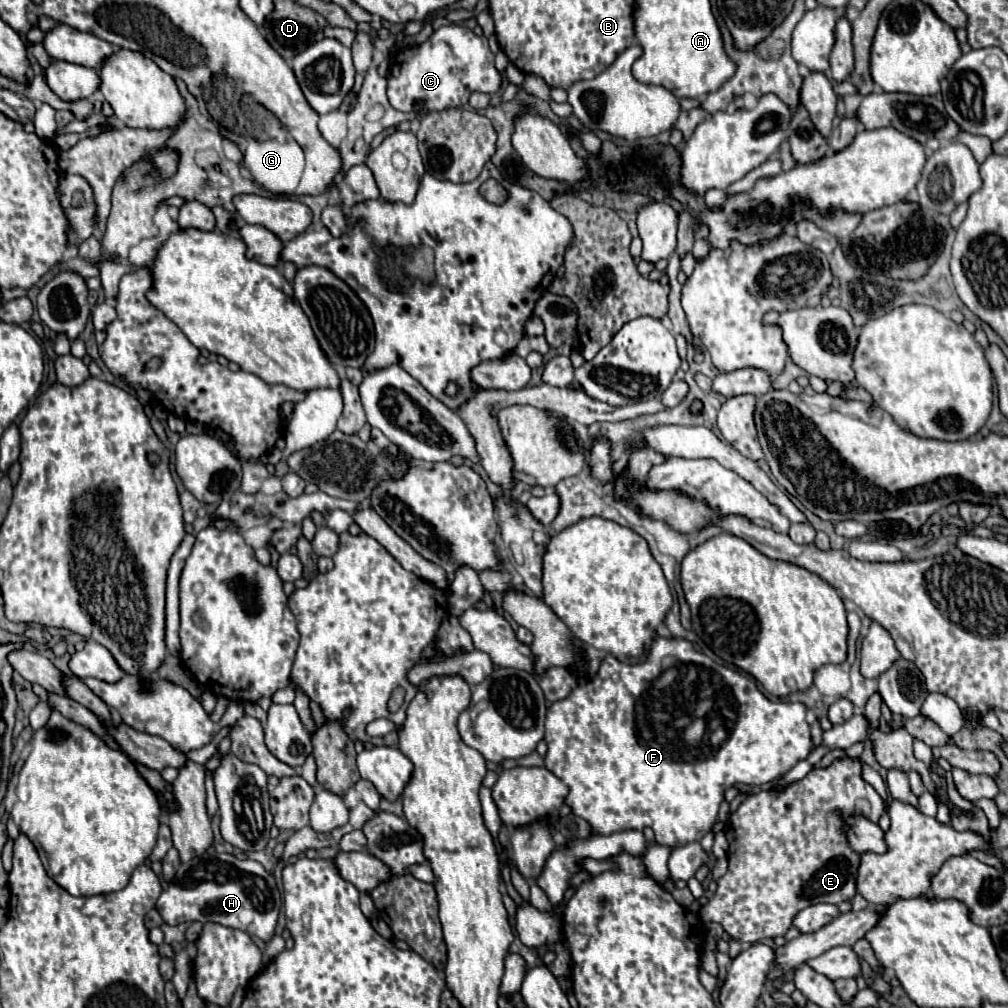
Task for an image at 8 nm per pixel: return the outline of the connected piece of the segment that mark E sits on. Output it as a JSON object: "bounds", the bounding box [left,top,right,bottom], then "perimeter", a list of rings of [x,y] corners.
{"bounds":[701,758,883,942],"perimeter":[[[837,758],[827,768],[815,768],[807,778],[781,790],[761,790],[749,796],[727,820],[729,870],[717,880],[713,900],[701,908],[703,922],[719,922],[741,942],[785,936],[795,914],[811,904],[841,904],[857,894],[855,874],[859,852],[851,850],[843,826],[847,818],[865,816],[877,822],[883,800],[863,780],[861,758]]]}

